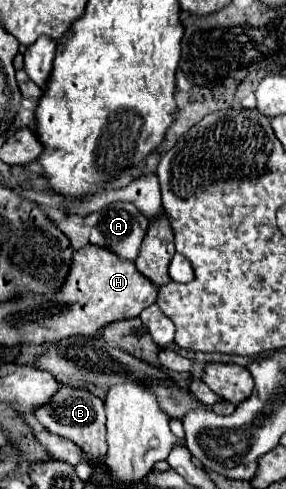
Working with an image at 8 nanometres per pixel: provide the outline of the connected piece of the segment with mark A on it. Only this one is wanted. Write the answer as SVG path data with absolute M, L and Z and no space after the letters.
M113 202L97 212L91 212L85 216L85 224L91 230L89 242L97 244L97 246L105 246L111 248L113 252L119 254L121 260L135 260L143 242L143 236L147 232L149 220L131 204L131 202Z

